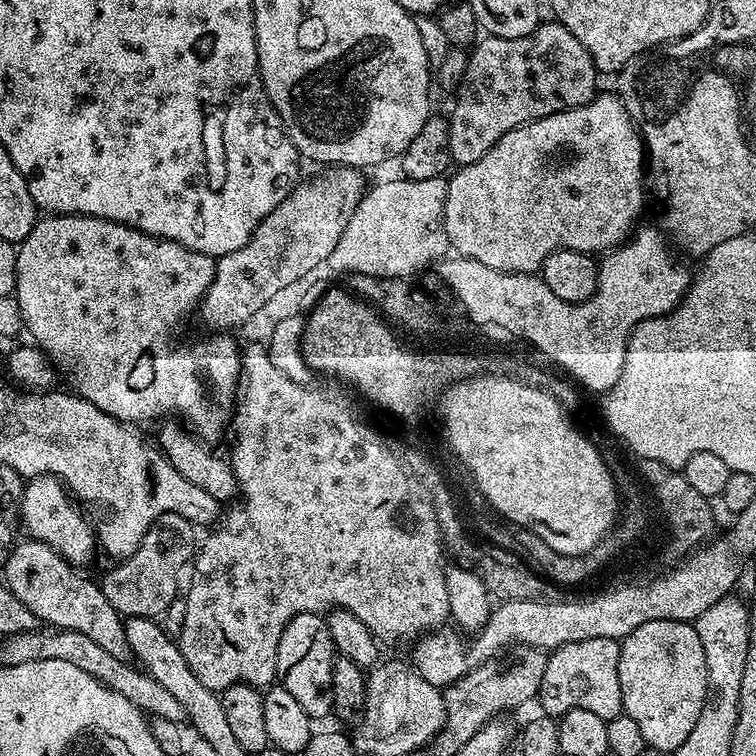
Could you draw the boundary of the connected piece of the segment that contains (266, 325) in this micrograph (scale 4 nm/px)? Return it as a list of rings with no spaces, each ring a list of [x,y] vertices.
[[[309,270],[308,273],[302,274],[297,281],[293,281],[287,285],[284,289],[281,289],[272,302],[262,306],[261,310],[255,312],[251,319],[244,326],[244,331],[250,340],[263,340],[270,335],[273,336],[274,340],[269,343],[268,349],[271,354],[271,361],[274,366],[277,366],[278,370],[282,370],[295,385],[302,386],[303,388],[315,387],[317,383],[317,375],[312,371],[302,356],[300,350],[300,342],[294,340],[294,342],[283,342],[281,338],[282,334],[280,331],[275,330],[276,326],[282,322],[290,322],[297,317],[303,319],[308,312],[315,306],[317,301],[329,288],[330,282],[324,278],[318,278],[316,272]]]

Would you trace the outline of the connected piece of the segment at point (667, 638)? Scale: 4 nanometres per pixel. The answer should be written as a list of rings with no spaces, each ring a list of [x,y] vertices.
[[[659,620],[638,626],[638,630],[624,637],[621,643],[618,682],[624,703],[623,715],[638,722],[642,729],[642,738],[646,738],[648,747],[656,749],[660,754],[675,753],[676,748],[682,746],[686,738],[690,738],[690,730],[694,730],[698,714],[702,714],[704,699],[708,697],[706,650],[702,650],[702,638],[698,638],[691,623],[682,620]]]

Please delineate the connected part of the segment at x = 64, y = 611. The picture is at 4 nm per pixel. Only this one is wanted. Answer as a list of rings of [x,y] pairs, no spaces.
[[[24,538],[18,544],[11,549],[13,552],[4,564],[2,576],[3,583],[7,584],[14,598],[18,598],[18,602],[22,602],[30,614],[37,616],[41,625],[56,630],[68,628],[71,632],[86,634],[86,638],[94,638],[94,642],[114,654],[114,658],[128,660],[132,656],[132,650],[130,642],[126,642],[125,618],[110,606],[99,583],[83,576],[79,567],[69,564],[41,540]]]

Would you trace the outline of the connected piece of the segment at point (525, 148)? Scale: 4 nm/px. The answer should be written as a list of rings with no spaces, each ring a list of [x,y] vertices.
[[[597,94],[592,99],[580,104],[577,108],[567,108],[558,114],[550,114],[546,118],[531,120],[528,124],[519,124],[514,130],[507,132],[478,162],[459,165],[447,177],[448,189],[446,190],[444,226],[448,236],[448,243],[453,253],[468,256],[472,260],[482,262],[482,266],[494,266],[494,270],[503,272],[527,272],[535,273],[544,260],[552,252],[559,248],[569,248],[589,254],[607,253],[609,250],[619,248],[637,227],[636,219],[640,216],[640,211],[644,208],[644,196],[646,200],[646,153],[644,142],[640,138],[639,132],[632,119],[626,114],[624,103],[619,95],[603,96]]]

